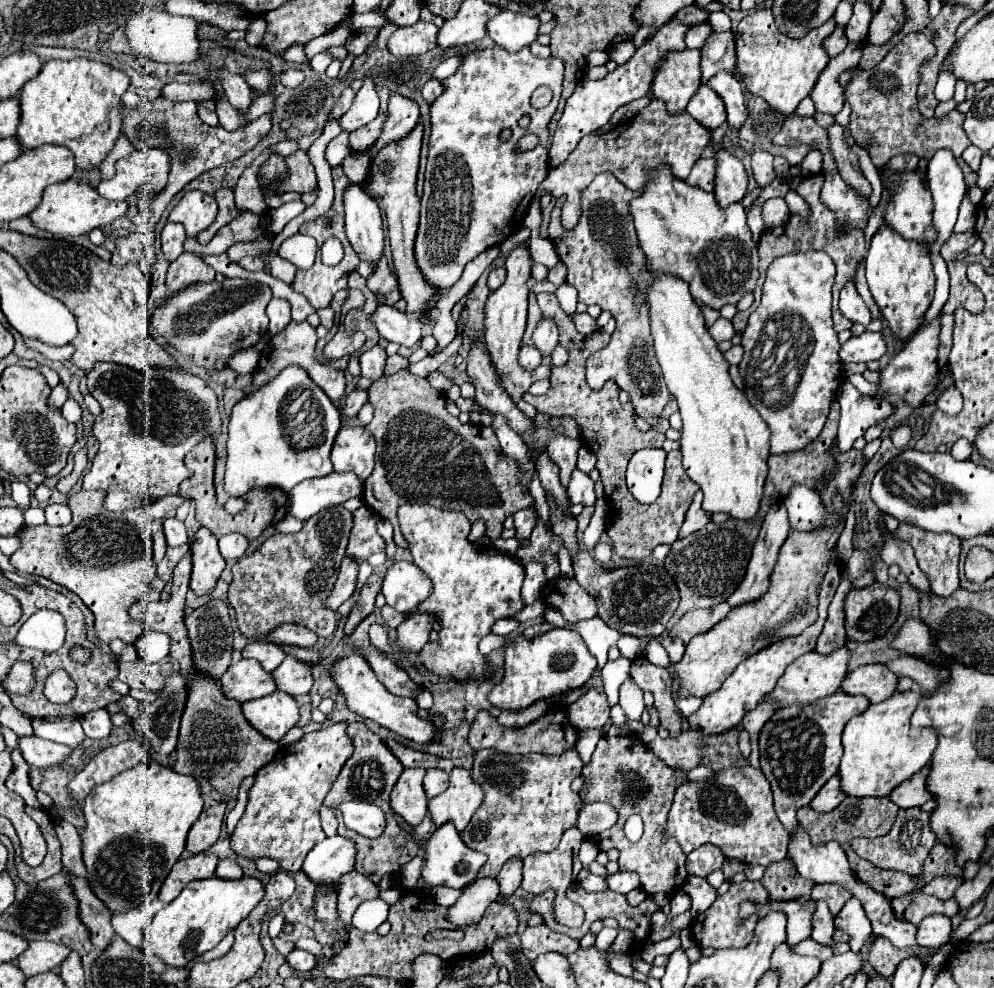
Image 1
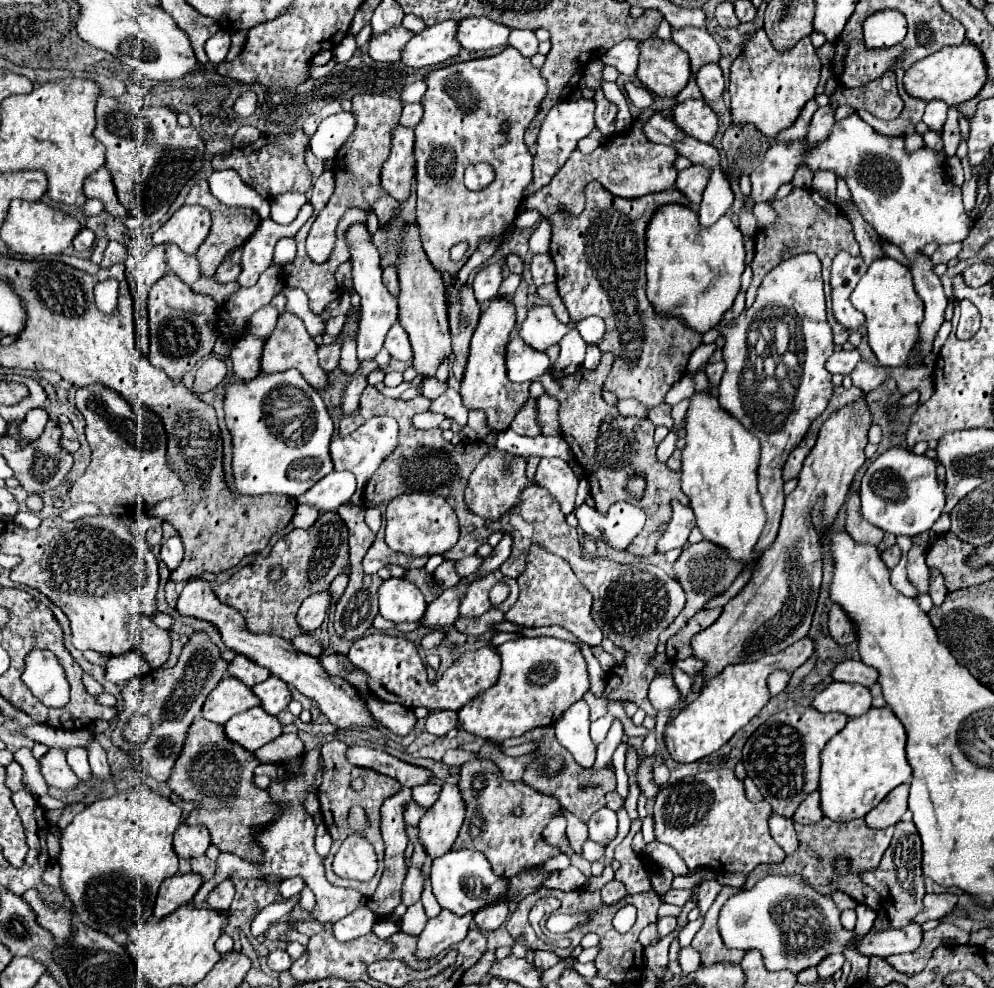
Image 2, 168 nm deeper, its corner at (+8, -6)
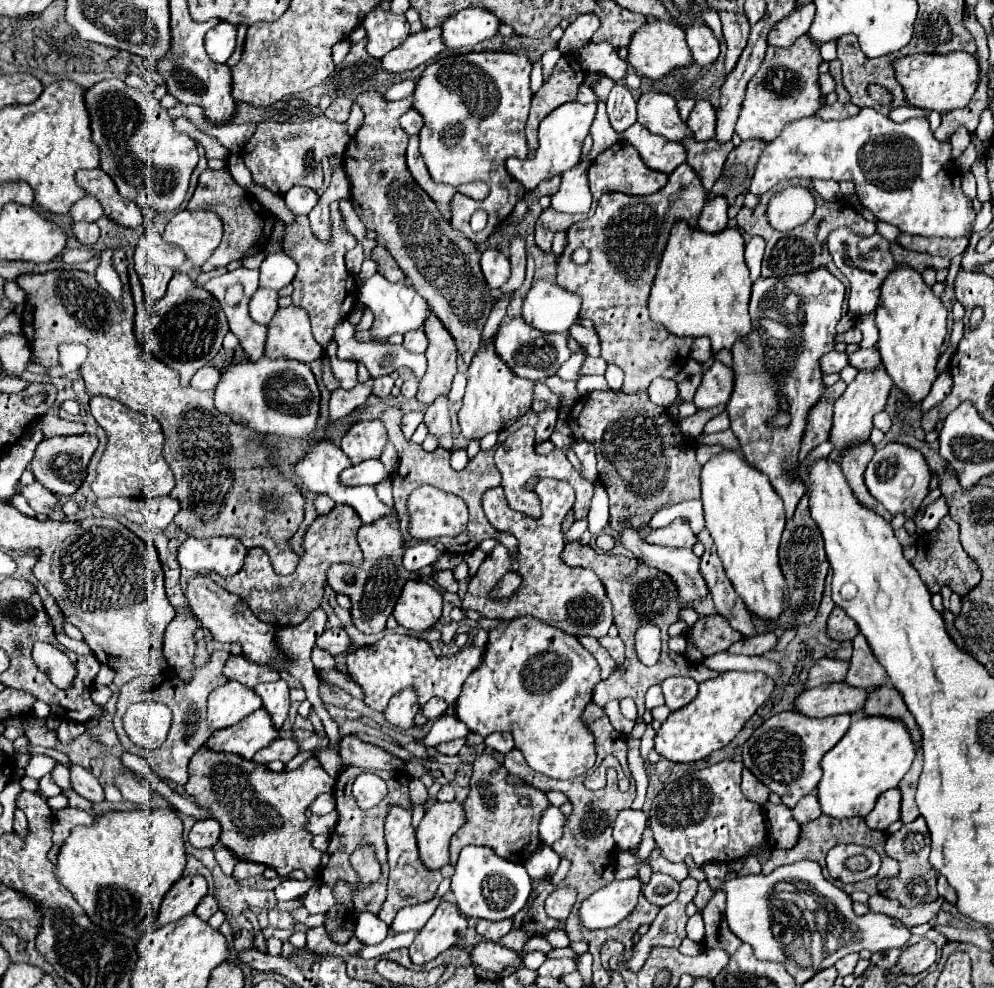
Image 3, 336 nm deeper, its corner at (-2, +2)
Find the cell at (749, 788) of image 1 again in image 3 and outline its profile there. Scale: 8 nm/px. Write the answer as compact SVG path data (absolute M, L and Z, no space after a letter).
M724 760L718 764L712 764L702 770L688 772L686 776L668 782L660 794L654 798L652 808L650 808L650 828L654 832L656 846L662 850L662 856L670 862L682 862L686 854L694 858L698 866L706 862L734 862L750 852L756 852L754 856L764 864L770 858L770 844L768 844L768 830L766 830L766 820L764 820L764 810L758 802L752 802L744 798L740 790L740 780L742 780L742 762L734 760Z

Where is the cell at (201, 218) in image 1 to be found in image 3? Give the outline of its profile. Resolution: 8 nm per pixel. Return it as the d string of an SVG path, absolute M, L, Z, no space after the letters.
M182 210L166 224L164 240L180 246L194 266L202 266L222 240L222 220L210 210Z

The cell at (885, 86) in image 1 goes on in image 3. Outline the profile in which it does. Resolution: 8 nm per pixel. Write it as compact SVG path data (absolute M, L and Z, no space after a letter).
M870 84L870 86L868 86L868 92L870 92L870 96L872 96L878 104L882 104L882 106L890 106L890 104L892 104L892 94L890 94L890 90L886 90L884 86L880 86L880 84Z

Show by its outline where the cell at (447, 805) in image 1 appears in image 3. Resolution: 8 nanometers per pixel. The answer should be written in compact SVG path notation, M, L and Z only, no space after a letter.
M458 800L434 802L426 810L416 830L416 838L420 858L428 868L442 868L444 864L450 864L450 840L462 828L466 820L464 816L464 806Z

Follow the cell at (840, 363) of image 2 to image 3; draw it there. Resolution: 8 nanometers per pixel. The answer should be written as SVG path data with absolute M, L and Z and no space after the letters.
M832 350L826 356L822 356L822 372L824 374L832 374L832 372L840 372L848 366L848 354L846 352L838 352Z

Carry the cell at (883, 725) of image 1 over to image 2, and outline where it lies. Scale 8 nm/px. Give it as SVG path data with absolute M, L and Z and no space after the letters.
M870 708L864 716L848 720L846 728L840 730L822 750L820 754L820 764L822 764L822 774L820 774L820 808L826 818L836 820L836 822L848 822L854 818L864 818L878 802L884 800L884 796L894 790L896 786L910 782L912 778L912 768L906 760L906 730L902 722L896 718L896 714L890 708Z

